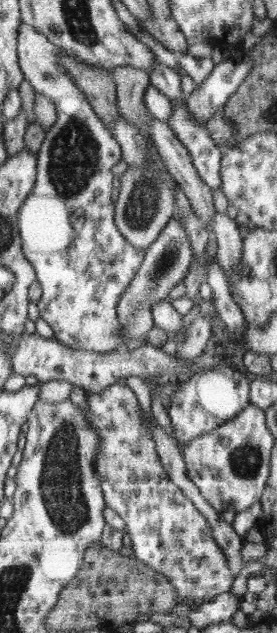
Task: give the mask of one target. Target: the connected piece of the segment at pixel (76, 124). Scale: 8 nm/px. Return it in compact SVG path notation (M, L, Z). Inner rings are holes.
M24 21L21 22L19 33L19 64L24 78L53 101L58 113L55 125L46 131L37 153L39 163L36 167L36 184L19 207L19 231L23 238L24 254L36 266L37 281L42 289L38 301L40 317L51 326L53 338L71 349L90 352L123 349L125 335L121 329L118 305L121 296L128 291L133 276L140 271L145 255L144 250L131 245L120 228L115 227L116 223L113 223L111 167L119 163L123 150L72 76L59 64L59 47Z

